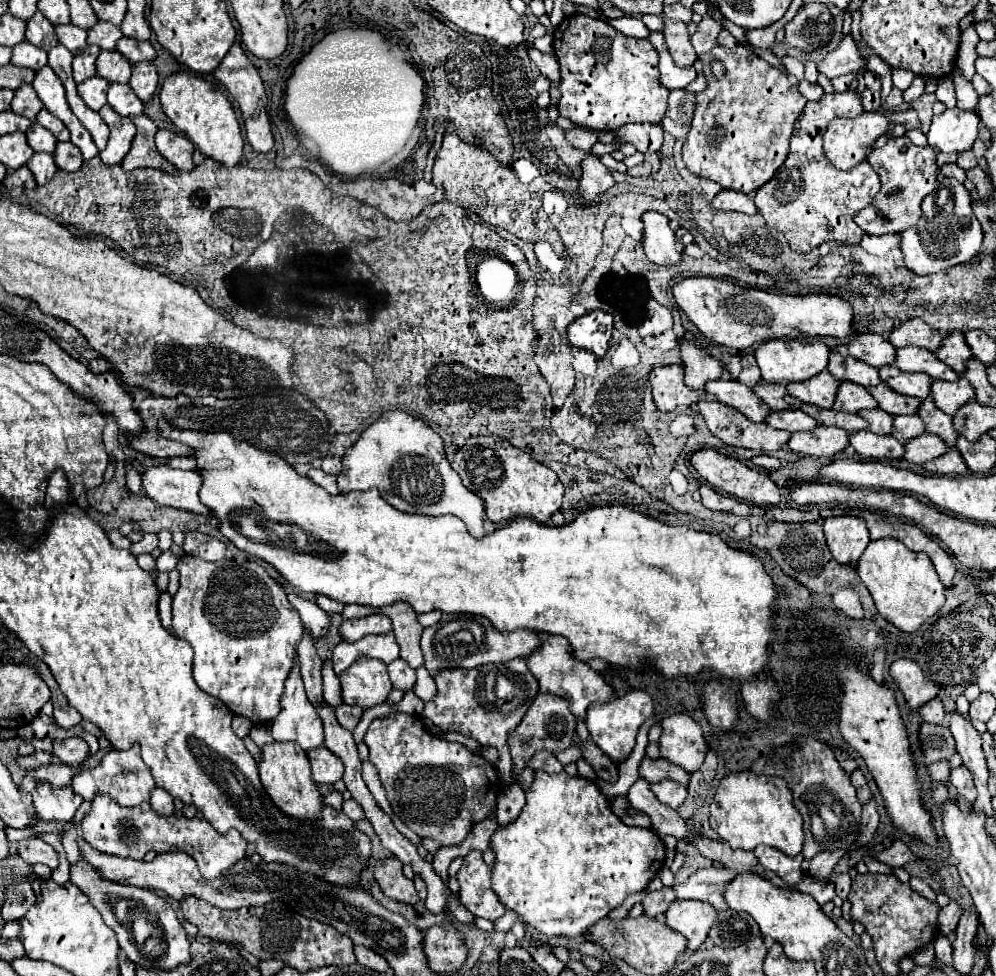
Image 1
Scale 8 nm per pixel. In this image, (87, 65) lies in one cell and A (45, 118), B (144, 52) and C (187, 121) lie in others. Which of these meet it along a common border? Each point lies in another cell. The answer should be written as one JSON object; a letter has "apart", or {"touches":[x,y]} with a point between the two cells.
{"A":"apart","B":"apart","C":"apart"}

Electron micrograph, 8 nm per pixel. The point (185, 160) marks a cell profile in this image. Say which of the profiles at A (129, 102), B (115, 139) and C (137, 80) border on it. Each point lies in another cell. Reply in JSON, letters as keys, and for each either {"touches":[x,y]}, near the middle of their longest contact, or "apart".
{"A":"apart","B":"apart","C":"apart"}

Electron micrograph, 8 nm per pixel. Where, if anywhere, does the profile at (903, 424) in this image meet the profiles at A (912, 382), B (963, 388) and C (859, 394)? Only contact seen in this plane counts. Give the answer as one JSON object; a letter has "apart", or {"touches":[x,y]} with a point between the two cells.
{"A":"apart","B":"apart","C":"apart"}

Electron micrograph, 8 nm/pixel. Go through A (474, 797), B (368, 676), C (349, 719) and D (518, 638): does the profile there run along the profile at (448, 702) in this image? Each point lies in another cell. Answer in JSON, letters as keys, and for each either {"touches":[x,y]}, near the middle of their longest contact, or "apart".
{"A":{"touches":[499,776]},"B":"apart","C":"apart","D":{"touches":[480,665]}}

